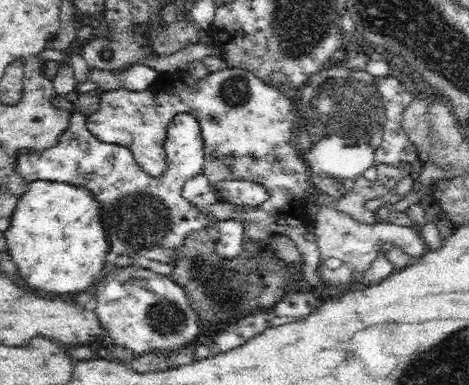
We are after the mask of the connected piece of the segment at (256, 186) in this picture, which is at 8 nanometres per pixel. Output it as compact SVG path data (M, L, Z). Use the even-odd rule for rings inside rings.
M223 180L217 184L217 194L237 206L258 206L268 199L266 187L254 181Z

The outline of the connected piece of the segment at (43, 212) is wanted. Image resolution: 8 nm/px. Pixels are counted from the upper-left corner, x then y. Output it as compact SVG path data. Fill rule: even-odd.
M43 180L29 182L10 219L11 224L4 232L7 252L28 286L52 294L76 294L84 292L100 274L110 250L110 242L106 240L106 232L100 222L100 203L92 191L70 183Z

